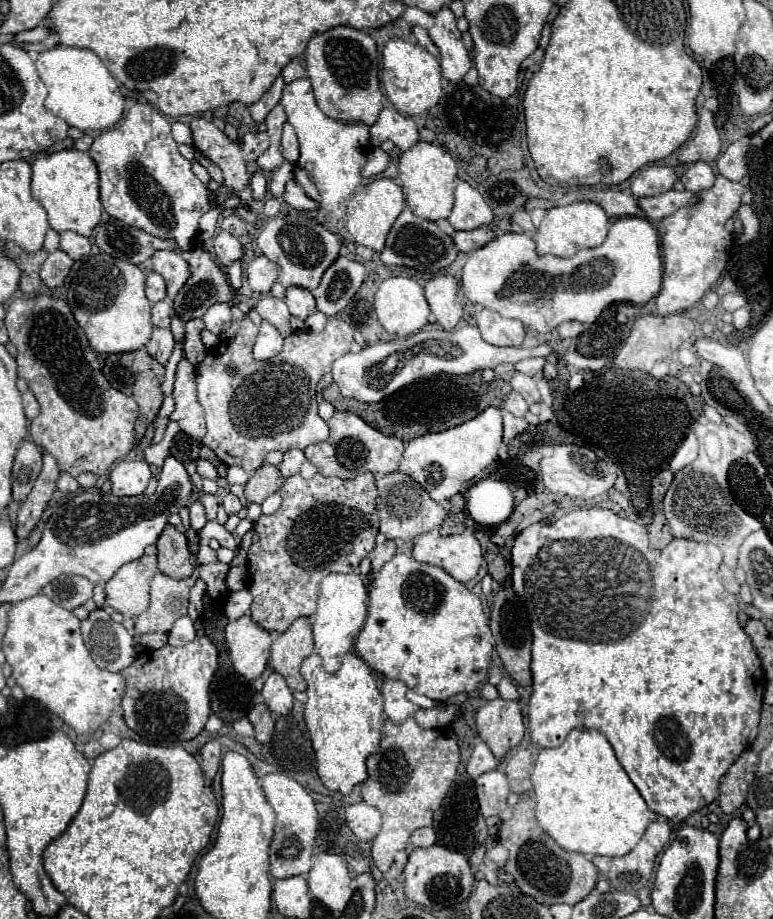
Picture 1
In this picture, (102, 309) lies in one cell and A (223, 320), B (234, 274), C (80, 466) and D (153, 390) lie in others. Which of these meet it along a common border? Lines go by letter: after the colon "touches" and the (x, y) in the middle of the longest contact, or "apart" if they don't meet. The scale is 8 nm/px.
A: apart
B: apart
C: touches (81, 329)
D: touches (123, 352)

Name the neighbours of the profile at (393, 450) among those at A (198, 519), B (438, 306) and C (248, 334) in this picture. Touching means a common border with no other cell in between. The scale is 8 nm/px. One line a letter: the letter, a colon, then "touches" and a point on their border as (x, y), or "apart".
A: apart
B: apart
C: touches (324, 439)

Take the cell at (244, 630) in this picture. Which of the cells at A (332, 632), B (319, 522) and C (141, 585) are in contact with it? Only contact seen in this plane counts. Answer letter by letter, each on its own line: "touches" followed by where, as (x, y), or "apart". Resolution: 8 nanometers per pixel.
A: apart
B: touches (258, 623)
C: apart

